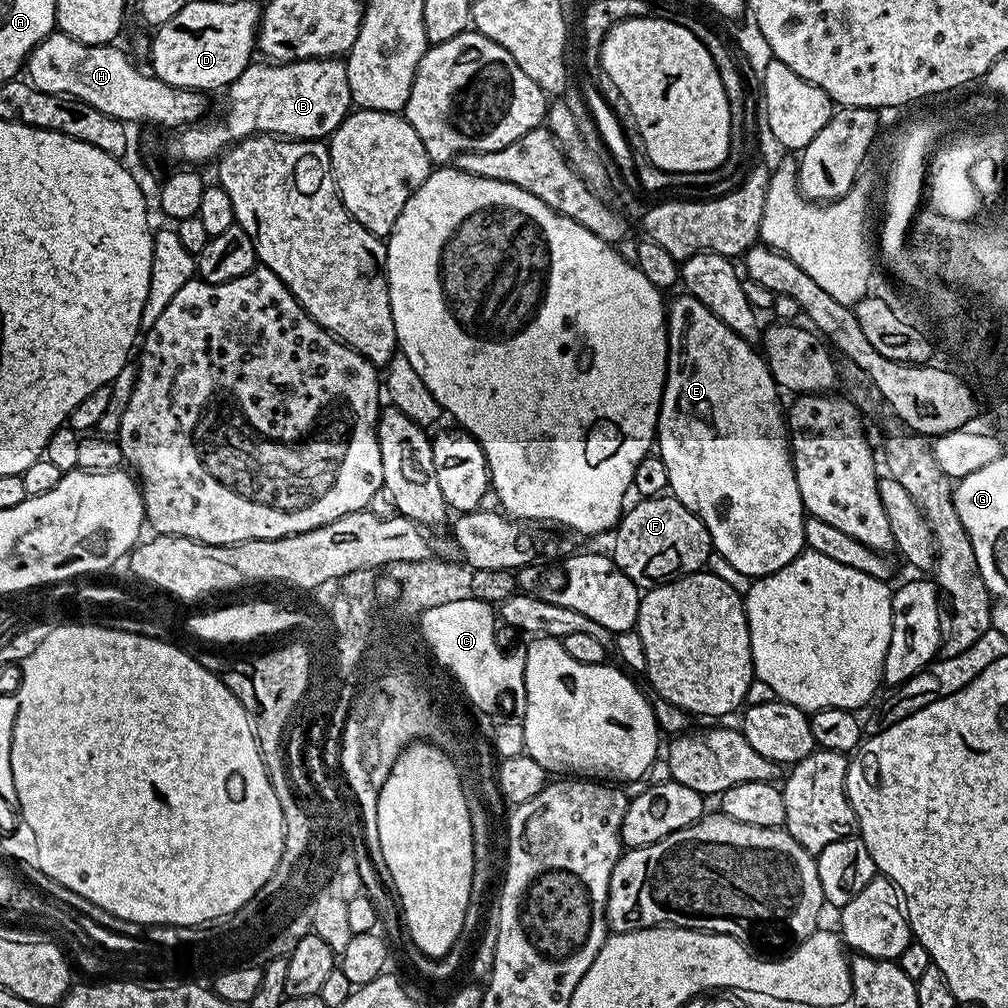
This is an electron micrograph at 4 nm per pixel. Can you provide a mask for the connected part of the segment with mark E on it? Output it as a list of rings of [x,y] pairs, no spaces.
[[[689,294],[676,296],[666,308],[666,339],[668,341],[668,355],[666,357],[666,375],[664,391],[660,397],[660,416],[656,419],[656,440],[658,441],[658,455],[662,462],[666,462],[668,471],[668,486],[671,495],[675,496],[682,506],[695,512],[697,518],[706,526],[712,539],[713,549],[726,558],[734,569],[741,571],[751,578],[769,576],[772,572],[782,570],[793,558],[805,551],[804,522],[806,513],[804,503],[798,494],[796,471],[792,465],[790,441],[786,435],[786,416],[780,412],[780,400],[776,397],[778,385],[772,372],[768,369],[768,361],[751,343],[739,336],[730,326],[724,325],[719,318],[711,313],[698,298]]]

